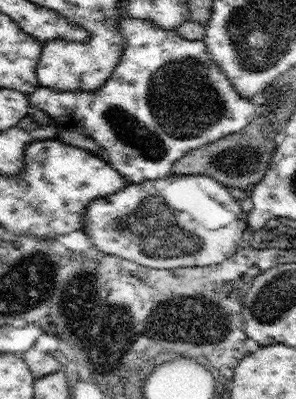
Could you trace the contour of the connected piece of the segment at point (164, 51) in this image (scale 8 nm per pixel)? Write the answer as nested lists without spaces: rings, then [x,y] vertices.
[[[123,18],[118,21],[118,30],[125,38],[124,50],[116,69],[113,70],[112,76],[109,77],[105,86],[101,86],[97,91],[78,91],[77,93],[57,91],[49,89],[48,87],[38,86],[33,93],[28,95],[28,98],[30,99],[31,105],[43,110],[56,121],[55,127],[71,128],[93,139],[93,141],[103,149],[101,155],[104,160],[124,176],[129,183],[143,183],[150,179],[155,180],[161,179],[161,177],[168,177],[173,164],[179,161],[188,151],[200,148],[202,145],[211,142],[219,141],[222,137],[228,136],[229,134],[240,132],[242,129],[248,127],[253,119],[257,119],[257,115],[260,113],[257,100],[243,97],[235,91],[233,84],[229,81],[229,77],[227,77],[225,73],[223,73],[223,70],[211,59],[203,40],[191,41],[190,39],[185,39],[180,36],[180,33],[176,29],[166,30],[165,28],[155,25],[153,21],[146,19]]]

